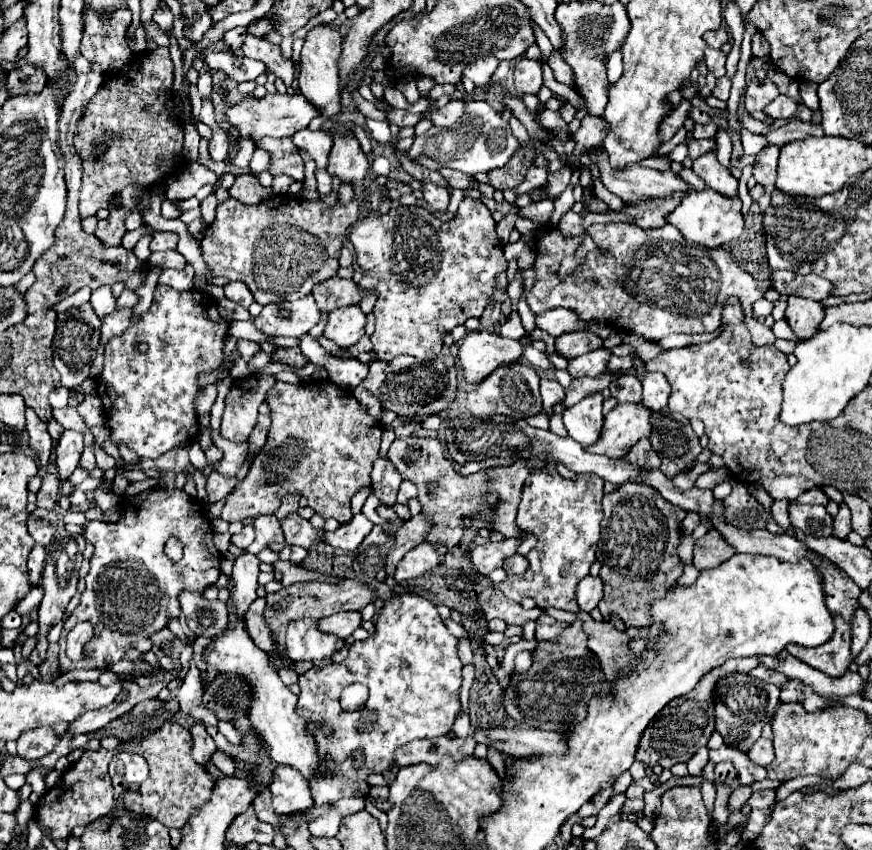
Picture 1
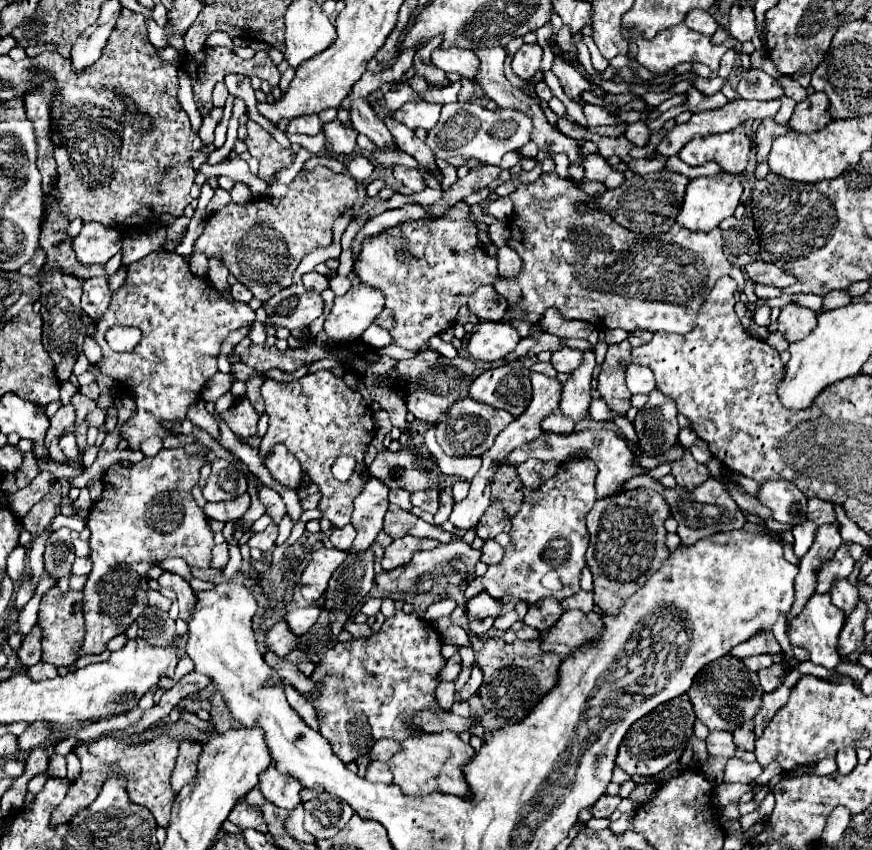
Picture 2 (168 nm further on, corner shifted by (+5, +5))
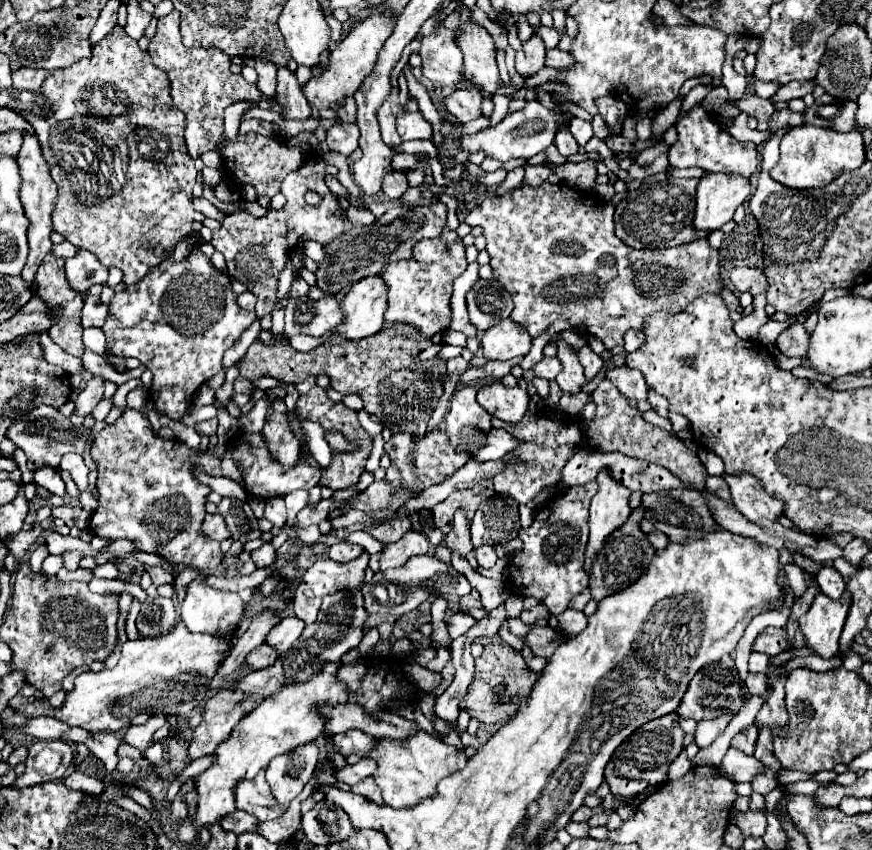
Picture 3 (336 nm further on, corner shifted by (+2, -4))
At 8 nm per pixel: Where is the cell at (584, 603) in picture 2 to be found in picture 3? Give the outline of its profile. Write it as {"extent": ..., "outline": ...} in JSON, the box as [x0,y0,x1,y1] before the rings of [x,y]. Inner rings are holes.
{"extent":[549,609,587,639],"outline":[[[567,609],[565,613],[559,613],[555,617],[549,619],[549,625],[553,629],[559,629],[559,633],[563,633],[563,637],[571,639],[575,635],[579,635],[585,625],[587,625],[587,617],[583,611],[573,611],[573,609]]]}

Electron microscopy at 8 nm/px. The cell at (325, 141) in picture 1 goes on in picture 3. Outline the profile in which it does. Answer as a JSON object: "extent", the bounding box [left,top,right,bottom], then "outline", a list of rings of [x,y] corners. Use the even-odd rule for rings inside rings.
{"extent":[277,67,311,119],"outline":[[[277,67],[277,97],[281,103],[281,115],[285,119],[307,119],[311,117],[309,101],[303,97],[303,89],[297,77],[287,67]]]}

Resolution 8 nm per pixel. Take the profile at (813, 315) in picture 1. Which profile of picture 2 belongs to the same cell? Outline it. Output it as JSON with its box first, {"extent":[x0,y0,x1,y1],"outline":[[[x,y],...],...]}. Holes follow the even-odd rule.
{"extent":[778,304,816,342],"outline":[[[786,304],[778,318],[778,330],[788,342],[798,342],[806,338],[816,328],[816,312],[800,304]]]}

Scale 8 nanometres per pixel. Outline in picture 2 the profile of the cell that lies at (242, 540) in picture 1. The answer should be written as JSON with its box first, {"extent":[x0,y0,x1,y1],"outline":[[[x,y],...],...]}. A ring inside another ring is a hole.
{"extent":[212,542,228,568],"outline":[[[222,542],[212,548],[212,568],[224,568],[228,562],[228,542]]]}

